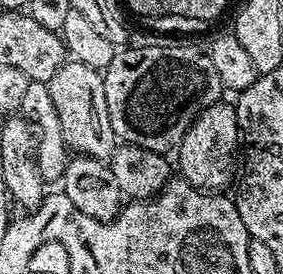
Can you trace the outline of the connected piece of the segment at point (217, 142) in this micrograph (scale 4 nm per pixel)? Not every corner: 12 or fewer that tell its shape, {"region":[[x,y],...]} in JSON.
{"region":[[234,106],[198,114],[177,146],[180,176],[207,192],[234,182]]}

